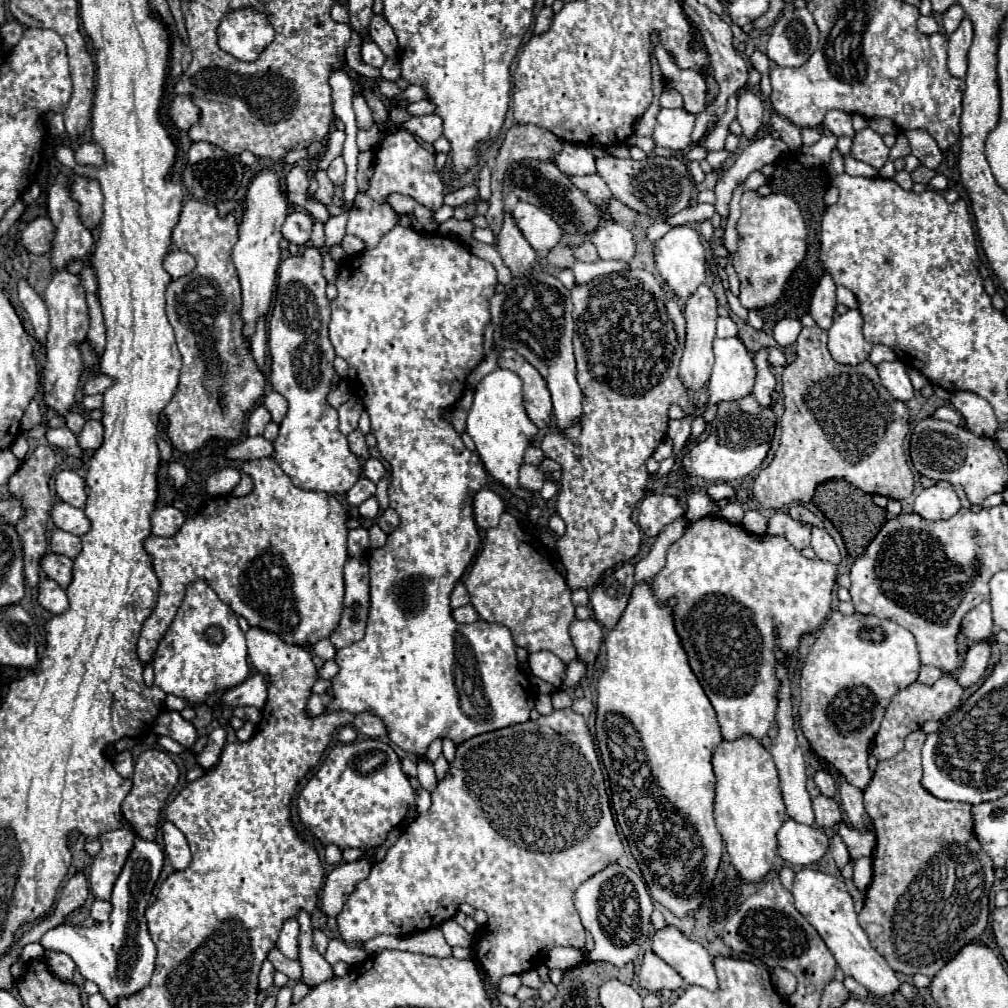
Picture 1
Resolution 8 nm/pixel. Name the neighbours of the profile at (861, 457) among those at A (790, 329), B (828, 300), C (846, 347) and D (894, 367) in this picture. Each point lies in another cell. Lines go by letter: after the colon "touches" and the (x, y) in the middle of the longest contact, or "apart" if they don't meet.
A: touches (798, 336)
B: touches (821, 327)
C: touches (839, 361)
D: touches (888, 389)

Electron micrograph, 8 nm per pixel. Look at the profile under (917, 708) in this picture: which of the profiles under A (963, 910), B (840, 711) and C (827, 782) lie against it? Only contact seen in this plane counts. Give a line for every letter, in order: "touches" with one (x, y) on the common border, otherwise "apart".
A: touches (902, 748)
B: touches (884, 712)
C: apart

